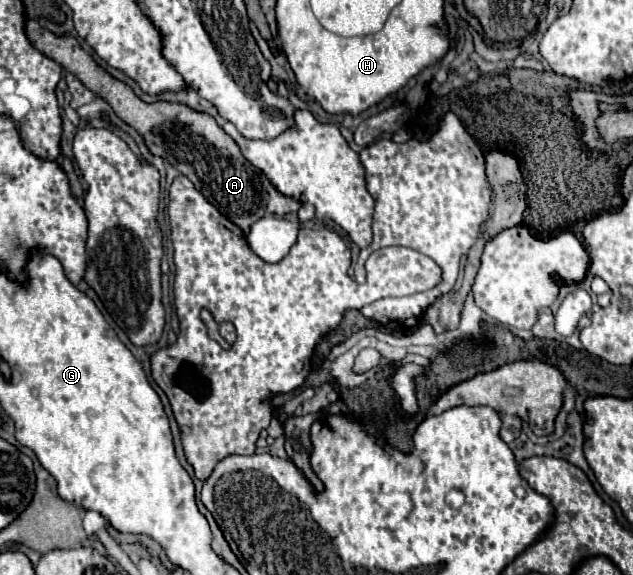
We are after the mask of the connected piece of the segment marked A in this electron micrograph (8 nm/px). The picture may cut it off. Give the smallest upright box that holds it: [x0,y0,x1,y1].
[26,19,300,233]

